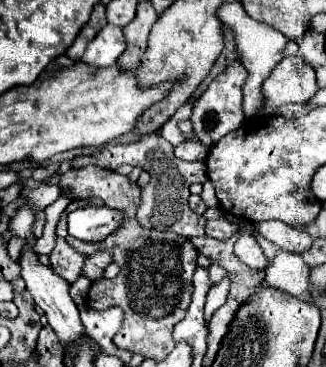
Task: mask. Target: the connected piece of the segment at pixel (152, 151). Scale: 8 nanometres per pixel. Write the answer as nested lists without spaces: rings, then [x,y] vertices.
[[[153,133],[135,143],[107,145],[89,157],[79,157],[77,165],[73,165],[73,167],[83,167],[83,165],[119,167],[123,163],[141,165],[151,175],[151,181],[141,189],[141,205],[137,209],[137,221],[141,227],[157,229],[157,231],[175,231],[183,237],[195,237],[195,235],[205,233],[205,217],[191,211],[191,207],[187,203],[189,185],[195,181],[207,181],[207,167],[203,161],[187,163],[187,161],[175,159],[173,145],[167,143],[161,135]]]

